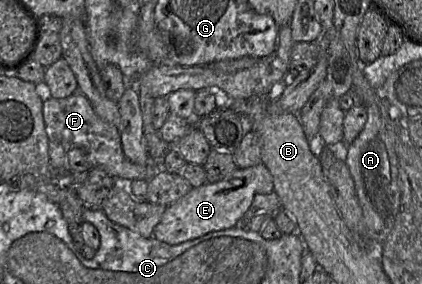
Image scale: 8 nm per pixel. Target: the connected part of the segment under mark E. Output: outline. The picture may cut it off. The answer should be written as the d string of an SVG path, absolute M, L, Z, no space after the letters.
M264 164L238 168L225 179L193 187L186 195L167 206L160 222L154 228L153 237L169 245L178 245L202 237L214 231L234 228L258 194L274 192L273 177Z

